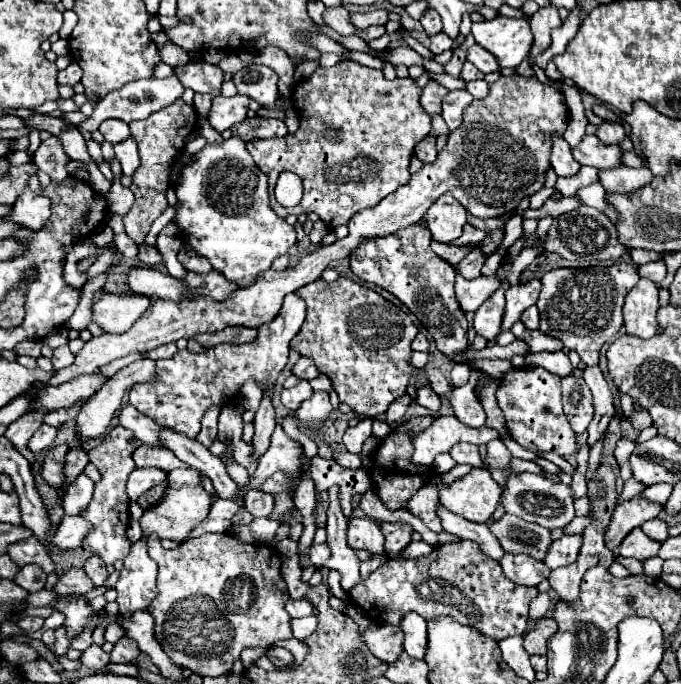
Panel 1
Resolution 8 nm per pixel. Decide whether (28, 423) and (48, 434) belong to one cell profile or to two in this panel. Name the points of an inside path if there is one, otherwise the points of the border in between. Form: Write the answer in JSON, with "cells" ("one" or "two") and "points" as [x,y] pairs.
{"cells":"two","points":[[36,455],[35,453],[32,453],[32,451],[30,451],[28,443],[30,442],[30,439],[34,436],[34,433],[42,425],[45,425]]}

